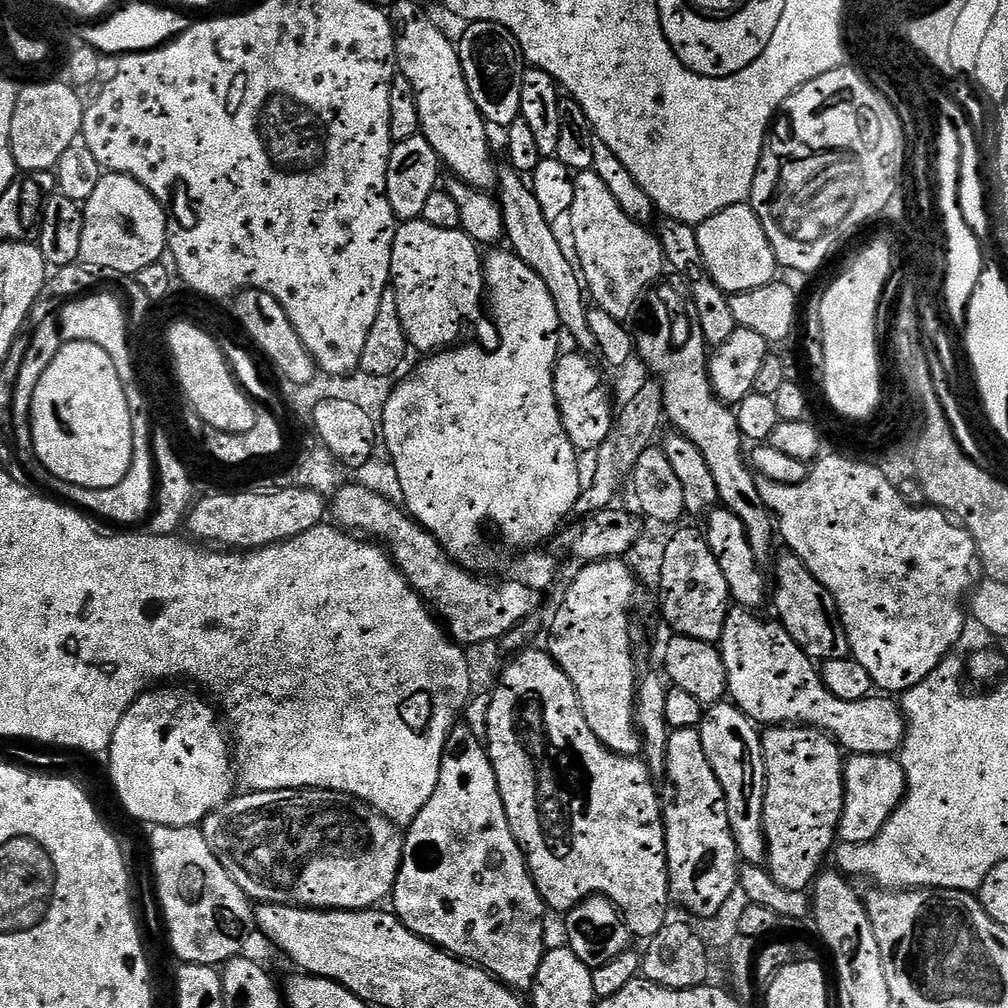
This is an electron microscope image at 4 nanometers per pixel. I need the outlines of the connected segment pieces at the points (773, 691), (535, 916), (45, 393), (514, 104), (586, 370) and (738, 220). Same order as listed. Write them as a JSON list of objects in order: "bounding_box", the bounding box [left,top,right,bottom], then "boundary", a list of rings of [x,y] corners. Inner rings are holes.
[{"bounding_box":[718,606,906,756],"boundary":[[[739,606],[733,607],[728,613],[724,639],[718,647],[724,655],[724,665],[728,670],[728,689],[736,707],[742,709],[760,726],[818,728],[827,732],[841,749],[857,756],[891,756],[899,753],[906,735],[904,710],[899,703],[884,694],[873,694],[858,702],[834,698],[814,661],[804,653],[802,646],[798,646],[798,642],[794,642],[794,638],[790,638],[783,624],[772,620],[763,620],[755,611]]]},{"bounding_box":[390,722,546,990],"boundary":[[[464,722],[457,723],[456,727],[453,728],[452,733],[448,735],[448,742],[444,747],[444,758],[442,760],[442,766],[440,767],[440,777],[438,778],[438,786],[434,790],[434,794],[430,798],[430,802],[426,802],[426,806],[422,806],[422,810],[417,814],[416,819],[412,821],[411,824],[407,825],[406,835],[404,838],[404,860],[400,864],[400,873],[396,879],[396,887],[392,889],[392,895],[390,897],[391,907],[394,909],[395,915],[399,916],[400,921],[408,927],[410,931],[414,934],[418,934],[423,938],[423,940],[428,941],[429,944],[436,945],[437,948],[443,948],[446,952],[451,952],[454,956],[459,956],[473,964],[479,964],[481,968],[486,969],[486,971],[491,972],[496,979],[503,981],[507,984],[509,988],[513,990],[521,990],[520,988],[525,988],[525,990],[531,989],[536,983],[536,975],[540,969],[540,964],[544,961],[544,953],[546,951],[546,943],[544,944],[544,912],[546,913],[546,905],[544,899],[540,897],[540,891],[538,886],[534,882],[532,877],[532,872],[528,868],[528,859],[524,856],[524,849],[520,847],[520,844],[516,840],[516,835],[514,830],[510,826],[510,822],[506,818],[506,806],[502,802],[502,794],[498,790],[498,778],[494,774],[494,766],[490,762],[488,757],[488,750],[483,739],[480,740],[476,737],[476,732],[472,728],[467,728]]]},{"bounding_box":[32,339,132,488],"boundary":[[[69,339],[34,390],[32,445],[40,465],[62,482],[87,488],[118,486],[132,461],[132,412],[128,388],[102,346]]]},{"bounding_box":[458,21,526,130],"boundary":[[[471,21],[469,29],[458,44],[462,74],[474,98],[474,106],[484,116],[489,125],[497,124],[500,130],[506,130],[515,120],[520,119],[522,106],[522,74],[526,61],[514,34],[498,22]]]},{"bounding_box":[554,350,614,453],"boundary":[[[579,350],[565,351],[556,361],[554,374],[554,390],[556,391],[556,405],[560,410],[560,417],[572,445],[581,453],[591,453],[606,442],[612,432],[614,423],[614,407],[612,396],[604,385],[604,376],[591,364],[589,357]]]},{"bounding_box":[695,203,777,294],"boundary":[[[751,203],[735,204],[695,225],[698,247],[716,285],[726,294],[735,294],[766,286],[777,279],[776,252],[762,230],[762,222]]]}]

